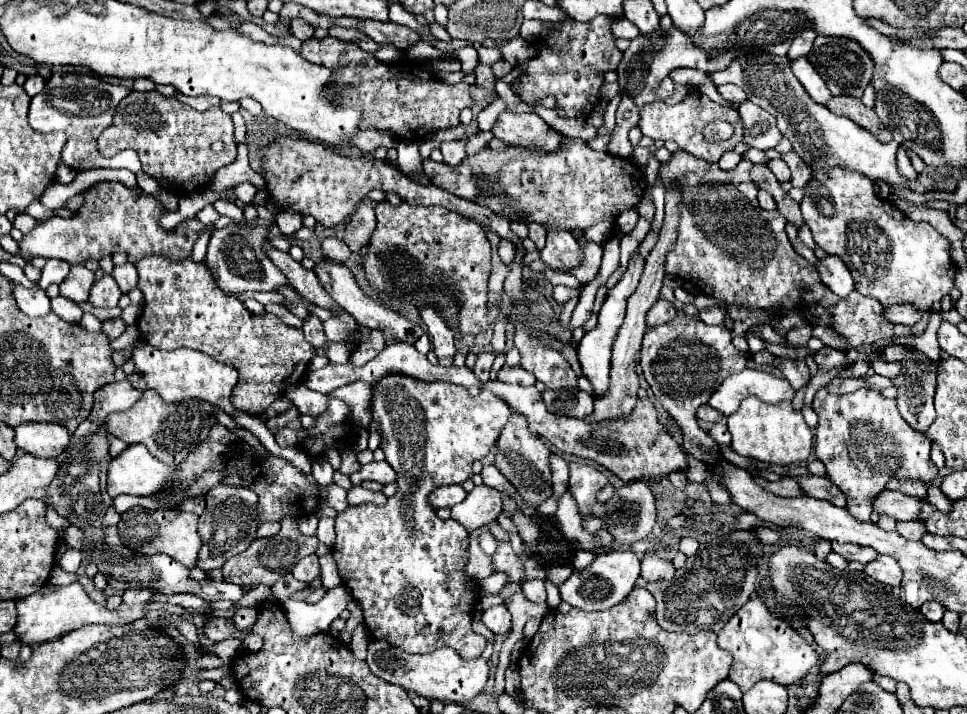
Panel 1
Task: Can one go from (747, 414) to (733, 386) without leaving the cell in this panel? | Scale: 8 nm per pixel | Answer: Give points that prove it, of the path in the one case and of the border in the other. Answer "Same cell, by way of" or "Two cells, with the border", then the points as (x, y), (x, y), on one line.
Two cells, with the border (725, 418), (737, 413), (740, 405), (748, 397), (757, 397), (759, 400), (770, 405), (791, 401)

